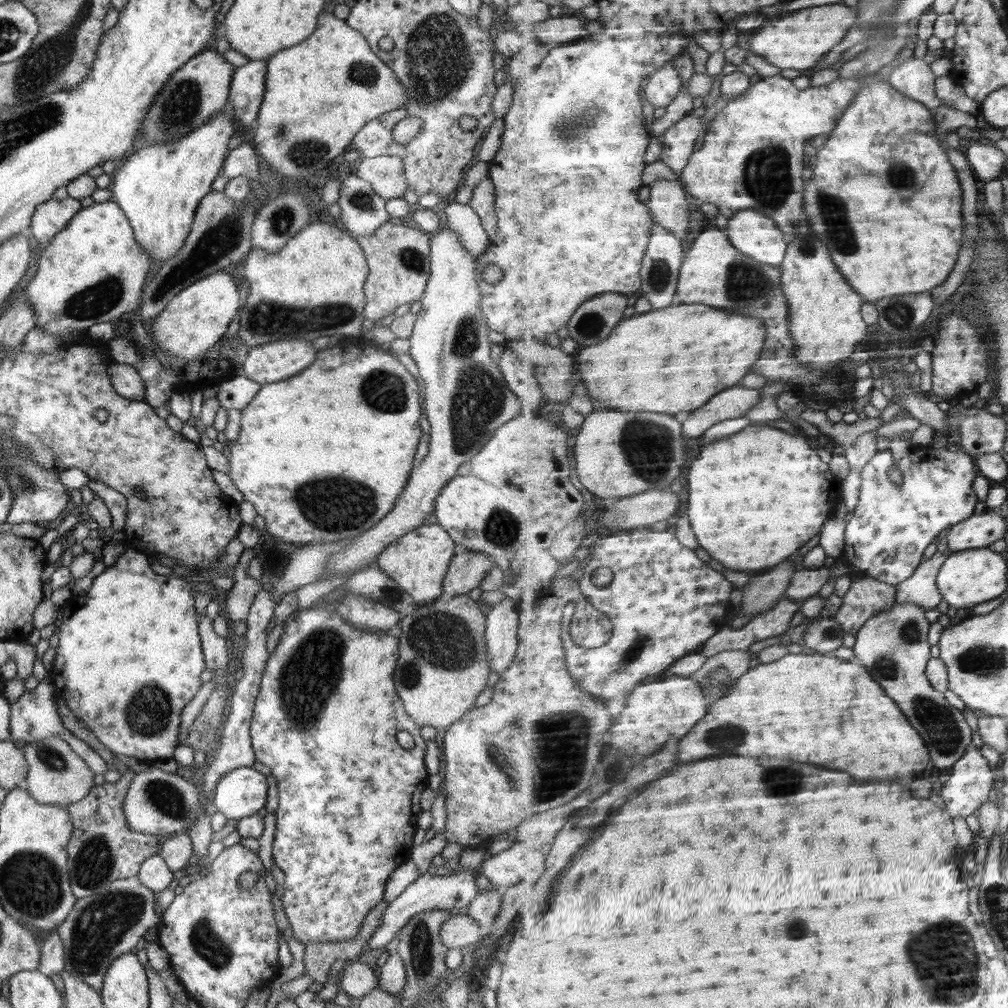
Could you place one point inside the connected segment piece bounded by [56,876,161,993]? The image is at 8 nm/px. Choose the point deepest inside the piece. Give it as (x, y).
(111, 922)

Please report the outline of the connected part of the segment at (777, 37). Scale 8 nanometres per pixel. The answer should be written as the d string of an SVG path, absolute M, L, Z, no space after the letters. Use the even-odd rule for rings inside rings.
M842 3L826 6L810 7L790 14L774 24L767 24L760 30L752 32L749 40L748 51L764 56L772 64L782 70L796 68L796 70L810 70L816 68L830 52L835 50L847 34L857 24L859 12L857 7L850 7Z

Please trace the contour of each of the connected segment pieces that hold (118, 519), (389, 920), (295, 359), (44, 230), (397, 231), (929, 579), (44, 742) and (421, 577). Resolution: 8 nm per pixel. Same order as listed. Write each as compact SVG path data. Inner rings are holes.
M90 479L87 485L90 490L95 492L96 496L104 501L110 511L112 524L105 529L105 537L103 538L107 544L114 532L122 531L124 528L128 511L127 498L115 488L110 488L104 484L104 481L100 479Z
M459 868L455 872L446 875L432 875L425 872L419 876L410 886L407 886L398 898L389 902L388 908L384 910L381 916L381 922L367 940L365 950L373 948L384 948L404 928L412 917L424 912L425 910L450 910L458 912L460 908L466 908L478 894L476 886L476 878L479 874L478 870L468 870Z
M290 338L254 346L242 364L241 373L261 385L286 380L316 360L318 351L310 340Z
M72 197L50 199L40 204L30 219L31 234L38 242L50 242L80 211L81 202Z
M381 224L368 236L357 236L356 242L365 254L369 275L364 285L365 318L379 322L388 321L398 306L421 299L431 271L429 236L420 229L404 225Z
M947 549L945 553L938 552L936 557L924 562L914 576L898 585L897 602L915 602L926 610L938 608L942 604L943 593L939 588L939 574L948 558L955 552Z
M58 735L19 745L29 766L24 787L36 802L66 808L67 805L82 800L95 785L95 773L89 764L82 757L79 757L70 748L70 745Z
M426 522L391 542L380 552L375 565L400 588L404 588L414 603L434 601L442 593L442 581L455 556L454 546L451 536L438 523Z

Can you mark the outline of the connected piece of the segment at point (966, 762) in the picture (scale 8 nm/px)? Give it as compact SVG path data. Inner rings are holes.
M972 746L953 767L953 773L945 783L941 796L946 810L954 818L966 818L976 814L994 797L994 775L988 758L980 749Z

